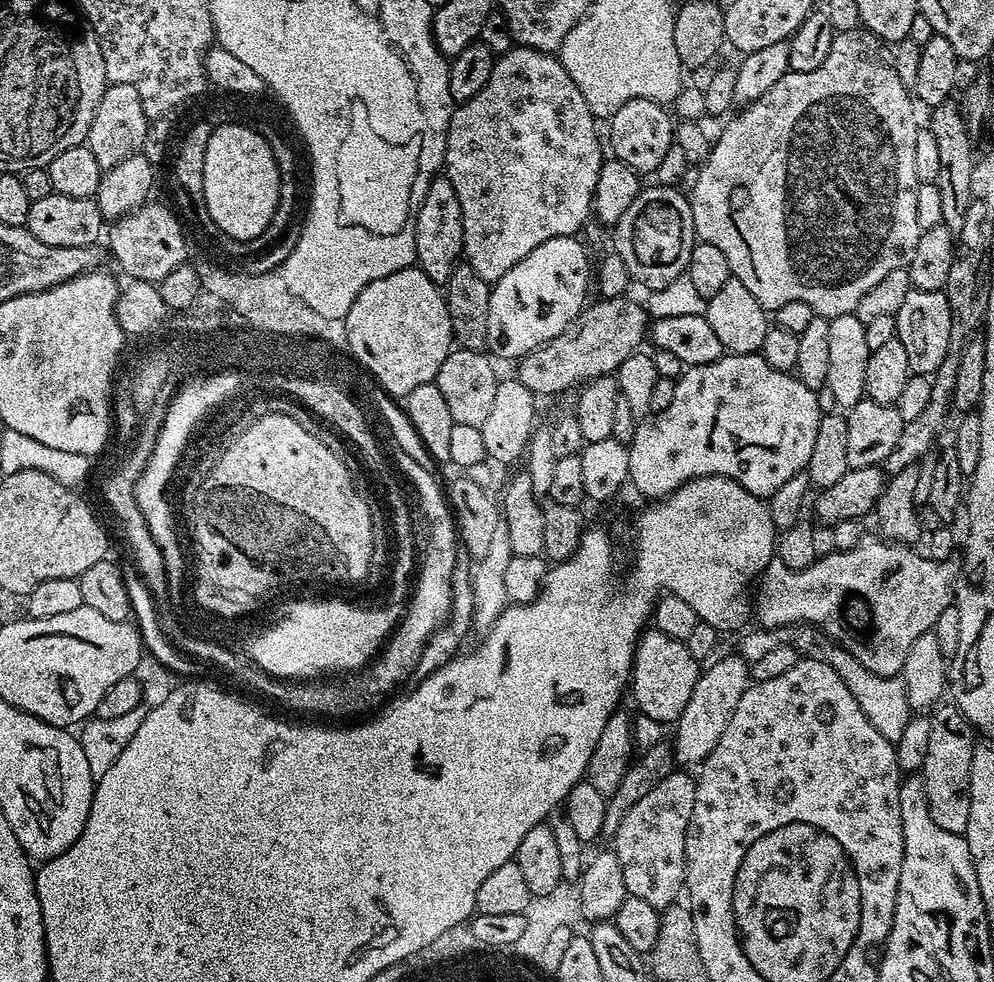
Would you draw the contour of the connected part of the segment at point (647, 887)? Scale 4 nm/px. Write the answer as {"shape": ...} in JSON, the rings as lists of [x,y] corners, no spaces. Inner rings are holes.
{"shape":[[[673,770],[662,778],[652,790],[647,791],[633,804],[622,818],[614,837],[614,851],[622,865],[622,875],[626,877],[626,890],[634,898],[643,898],[650,906],[661,910],[677,903],[685,891],[684,886],[684,843],[690,814],[694,814],[694,794],[696,777],[688,770]]]}

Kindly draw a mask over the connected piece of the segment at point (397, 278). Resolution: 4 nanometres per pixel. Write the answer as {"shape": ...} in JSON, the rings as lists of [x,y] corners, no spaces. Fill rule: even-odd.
{"shape":[[[419,266],[411,268],[403,268],[394,274],[386,274],[386,278],[378,278],[374,282],[367,284],[358,294],[358,298],[354,298],[354,302],[348,305],[348,311],[343,317],[342,325],[344,324],[344,332],[348,335],[346,345],[348,346],[351,355],[354,357],[355,363],[358,362],[362,367],[368,368],[368,372],[381,384],[383,391],[392,398],[406,398],[410,394],[410,390],[414,390],[414,386],[422,386],[423,384],[431,384],[435,381],[438,374],[438,366],[442,366],[442,362],[446,362],[449,352],[454,347],[454,337],[452,327],[450,326],[450,314],[448,307],[444,301],[443,291],[430,278],[426,278],[426,274]]]}

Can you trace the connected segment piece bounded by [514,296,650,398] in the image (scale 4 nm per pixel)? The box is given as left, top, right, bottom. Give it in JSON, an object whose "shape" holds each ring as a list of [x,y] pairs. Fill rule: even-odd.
{"shape":[[[619,296],[609,300],[599,299],[598,304],[589,303],[574,323],[558,334],[558,338],[520,357],[515,365],[515,379],[520,380],[533,396],[543,398],[555,392],[564,392],[567,388],[575,389],[596,376],[615,373],[616,368],[643,345],[640,343],[650,332],[650,316],[645,305],[628,299]]]}

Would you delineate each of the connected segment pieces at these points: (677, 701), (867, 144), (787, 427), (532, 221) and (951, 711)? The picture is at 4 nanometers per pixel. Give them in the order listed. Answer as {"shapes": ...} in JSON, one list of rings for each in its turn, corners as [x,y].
{"shapes":[[[[645,630],[640,633],[640,640],[636,643],[636,653],[632,659],[632,674],[630,677],[630,696],[636,699],[639,715],[653,719],[661,726],[675,725],[680,719],[682,710],[686,710],[686,702],[690,702],[690,694],[694,694],[694,686],[698,682],[701,668],[683,640],[670,638],[670,634],[662,634],[655,630]]],[[[869,28],[838,32],[830,46],[830,54],[818,70],[809,72],[788,71],[778,78],[762,98],[753,104],[745,104],[731,117],[732,121],[715,137],[712,149],[704,163],[699,165],[696,181],[692,184],[690,199],[694,214],[694,230],[703,243],[718,246],[730,262],[733,277],[758,298],[758,302],[769,313],[775,314],[786,302],[806,302],[818,316],[833,318],[855,313],[858,302],[877,282],[882,282],[890,270],[907,268],[910,258],[914,258],[914,249],[918,247],[918,238],[922,229],[918,226],[918,190],[921,182],[918,170],[914,166],[914,142],[918,142],[920,128],[916,124],[916,108],[911,91],[898,78],[894,70],[892,48],[878,39]]],[[[747,352],[741,356],[725,354],[709,364],[694,364],[681,371],[674,386],[674,398],[670,398],[670,406],[666,410],[641,419],[636,425],[634,438],[628,445],[628,479],[631,487],[636,487],[647,498],[663,498],[680,488],[686,482],[697,480],[703,476],[725,476],[738,482],[747,492],[752,492],[761,498],[769,498],[784,482],[807,469],[810,454],[814,450],[814,438],[818,438],[821,412],[818,408],[817,389],[806,386],[792,372],[779,372],[764,361],[763,356],[755,352]]],[[[514,46],[506,54],[495,57],[495,64],[490,71],[490,78],[487,79],[486,86],[468,101],[457,103],[453,107],[442,172],[448,177],[450,186],[454,186],[454,194],[458,194],[458,206],[462,206],[463,259],[474,270],[474,274],[478,274],[478,278],[482,278],[489,286],[500,280],[502,274],[506,274],[506,270],[518,266],[518,262],[522,262],[522,258],[526,258],[526,254],[530,254],[530,250],[538,250],[538,246],[542,246],[542,242],[550,242],[550,238],[559,236],[576,236],[579,228],[587,222],[588,216],[590,220],[593,215],[594,186],[598,186],[598,170],[602,170],[606,159],[606,152],[602,147],[602,136],[601,133],[600,136],[596,133],[596,127],[598,127],[598,121],[592,115],[590,106],[586,106],[586,98],[582,98],[582,90],[578,90],[578,86],[574,86],[574,78],[570,78],[570,74],[566,74],[559,59],[547,52],[519,46]]],[[[955,703],[943,704],[930,716],[930,744],[926,749],[926,762],[922,769],[924,793],[930,806],[930,818],[934,818],[934,823],[942,826],[942,830],[950,830],[950,834],[964,836],[970,822],[968,787],[978,736],[972,723],[960,713]]]]}

